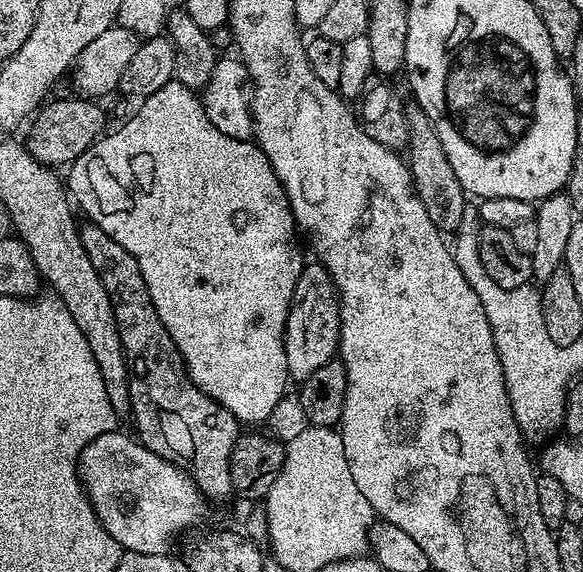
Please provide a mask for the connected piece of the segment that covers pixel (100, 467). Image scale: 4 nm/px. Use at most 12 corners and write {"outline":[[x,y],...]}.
{"outline":[[115,430],[78,475],[122,549],[165,556],[206,516],[185,470]]}

